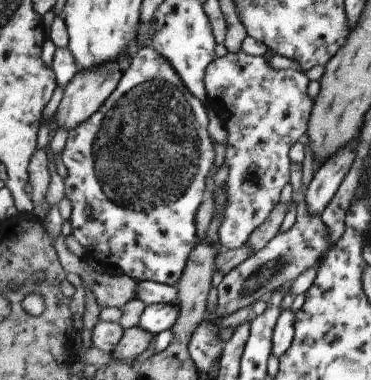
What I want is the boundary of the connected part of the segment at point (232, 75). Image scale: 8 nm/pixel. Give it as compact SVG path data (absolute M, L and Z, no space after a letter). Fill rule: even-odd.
M242 51L236 54L231 52L225 54L224 56L215 58L215 61L208 67L205 78L206 88L208 89L208 105L217 113L218 117L223 121L225 130L227 131L227 141L223 143L226 147L225 153L225 164L229 167L228 179L225 185L228 187L228 205L225 208L222 217L222 223L219 227L219 239L222 250L234 250L239 249L241 246L247 245L250 241L252 233L256 231L260 225L265 223L265 220L269 219L269 215L276 205L281 201L281 191L285 189L285 185L291 181L291 162L290 151L291 148L297 143L304 139L305 133L308 133L309 122L312 117L312 111L315 107L313 99L309 97L309 77L305 75L305 72L295 71L295 70L274 70L267 63L267 58L265 56L254 56Z

